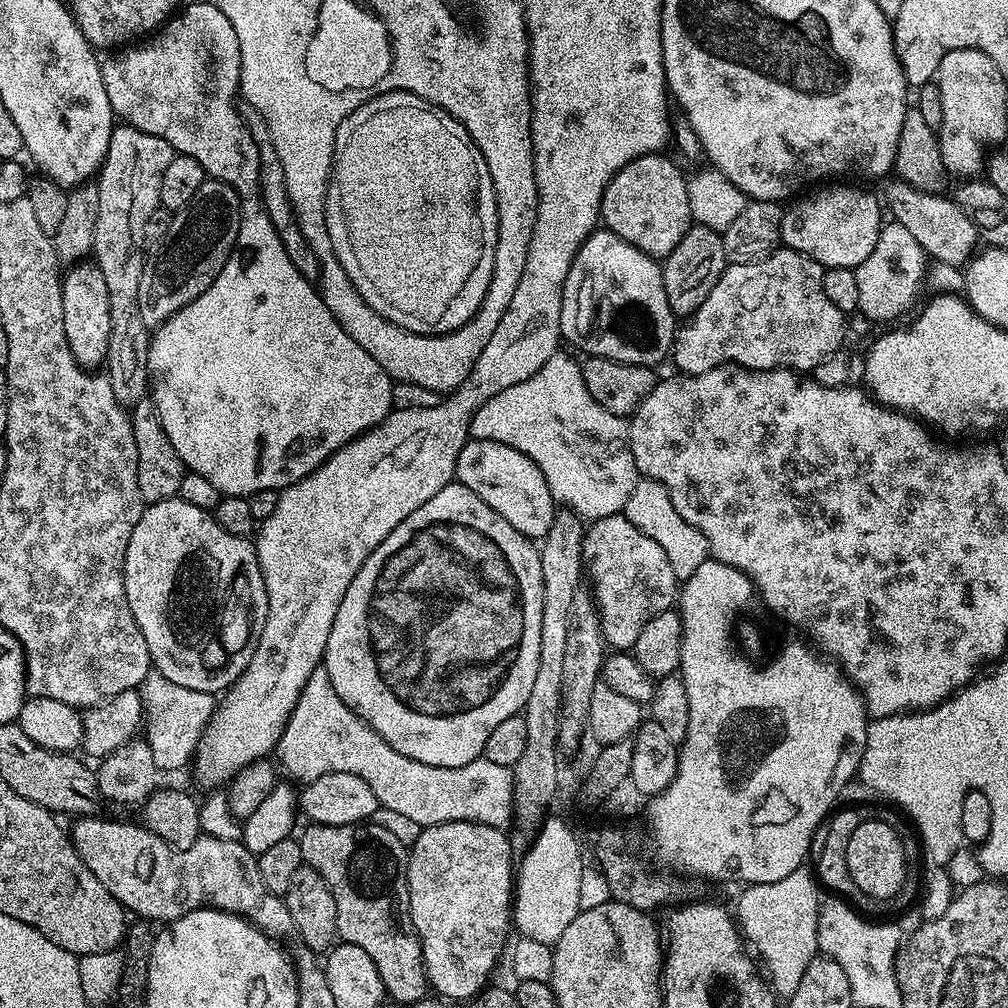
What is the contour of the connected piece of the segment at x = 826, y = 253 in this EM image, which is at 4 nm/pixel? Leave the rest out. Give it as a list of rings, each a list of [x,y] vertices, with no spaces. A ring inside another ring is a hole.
[[[852,182],[816,186],[804,195],[792,202],[797,204],[789,203],[783,213],[780,232],[783,247],[806,254],[825,268],[855,270],[862,262],[866,262],[866,258],[870,258],[870,250],[874,250],[874,242],[878,242],[882,227],[881,201],[877,197],[876,201],[870,193],[855,188]],[[808,194],[809,196],[804,196]]]

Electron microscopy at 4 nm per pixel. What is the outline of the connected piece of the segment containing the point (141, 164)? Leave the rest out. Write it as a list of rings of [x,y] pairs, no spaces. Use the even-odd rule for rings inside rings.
[[[124,122],[112,129],[110,146],[95,181],[98,188],[98,220],[91,255],[102,270],[106,294],[110,294],[110,346],[106,375],[114,389],[114,398],[118,398],[120,405],[129,410],[150,392],[150,336],[138,310],[138,282],[142,282],[142,270],[146,263],[146,222],[150,214],[160,207],[162,173],[166,171],[166,166],[170,166],[173,155],[173,148],[162,138]]]

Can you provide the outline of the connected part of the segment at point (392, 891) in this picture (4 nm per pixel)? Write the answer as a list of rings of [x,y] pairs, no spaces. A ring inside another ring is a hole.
[[[373,822],[347,824],[346,826],[307,825],[308,829],[298,836],[302,858],[330,886],[338,910],[336,935],[343,943],[359,946],[370,954],[370,962],[378,966],[378,978],[382,978],[387,999],[397,1000],[404,1006],[425,999],[429,995],[428,977],[424,975],[424,959],[414,922],[410,918],[410,894],[408,893],[409,849],[394,838],[390,830]]]

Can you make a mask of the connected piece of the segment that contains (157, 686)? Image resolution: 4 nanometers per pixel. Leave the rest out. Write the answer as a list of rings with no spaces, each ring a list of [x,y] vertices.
[[[155,670],[143,680],[138,691],[145,713],[144,739],[150,746],[154,766],[157,766],[161,773],[168,774],[182,769],[187,762],[189,765],[196,753],[204,727],[212,719],[217,707],[215,695],[175,685]]]

